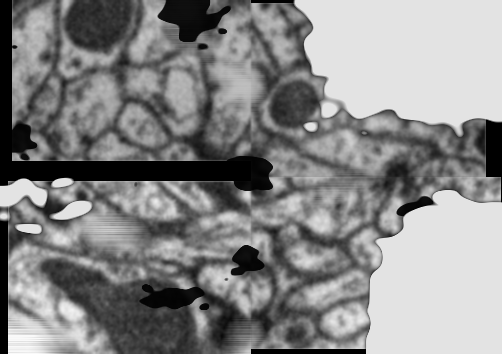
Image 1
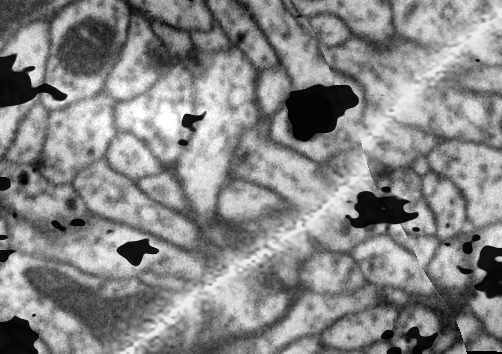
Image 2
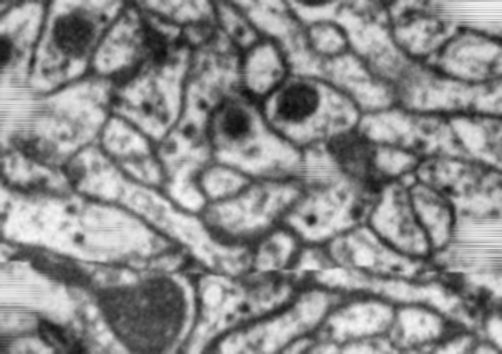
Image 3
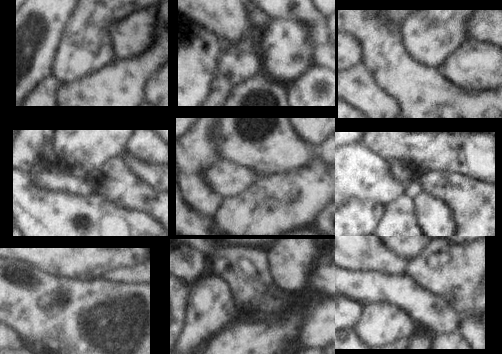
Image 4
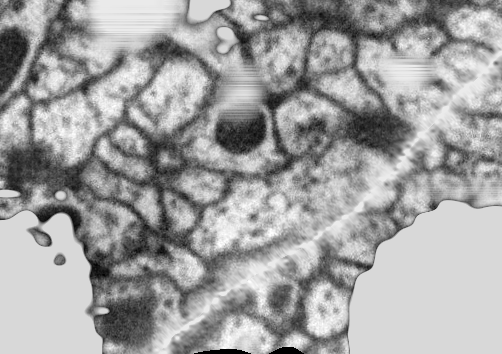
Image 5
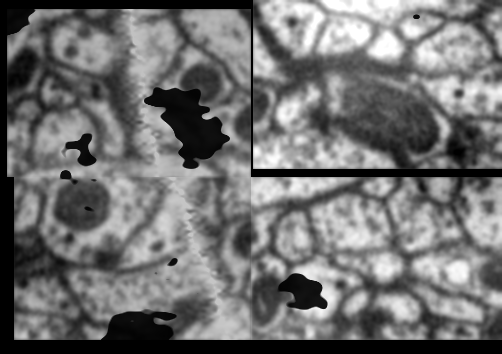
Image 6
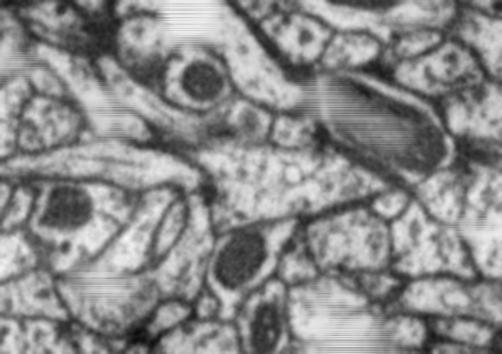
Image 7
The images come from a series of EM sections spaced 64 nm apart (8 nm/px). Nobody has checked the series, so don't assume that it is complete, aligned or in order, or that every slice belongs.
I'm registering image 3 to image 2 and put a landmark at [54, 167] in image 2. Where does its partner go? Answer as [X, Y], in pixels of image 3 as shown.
[43, 152]

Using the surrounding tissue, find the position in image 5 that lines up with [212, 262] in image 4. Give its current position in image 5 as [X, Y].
[203, 266]

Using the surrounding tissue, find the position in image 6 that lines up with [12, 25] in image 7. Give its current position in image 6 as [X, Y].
[20, 41]

